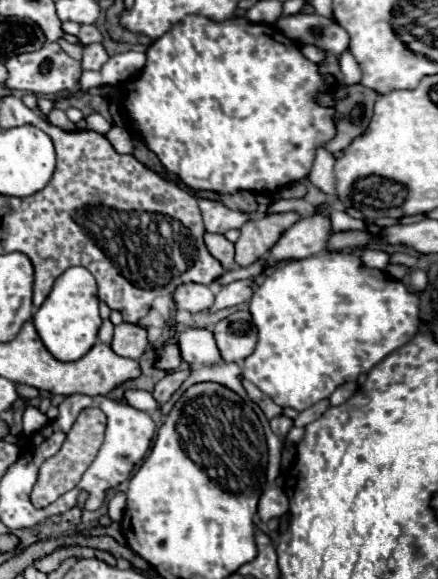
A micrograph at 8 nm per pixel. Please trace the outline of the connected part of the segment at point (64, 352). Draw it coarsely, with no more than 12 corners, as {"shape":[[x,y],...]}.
{"shape":[[62,273],[32,323],[58,361],[78,361],[102,323],[92,273]]}

